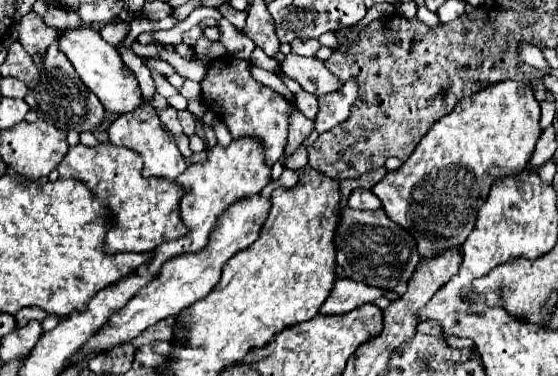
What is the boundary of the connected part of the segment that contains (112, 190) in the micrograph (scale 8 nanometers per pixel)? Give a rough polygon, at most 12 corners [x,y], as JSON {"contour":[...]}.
{"contour":[[76,144],[60,178],[106,204],[104,252],[150,252],[188,230],[184,190],[128,148]]}

